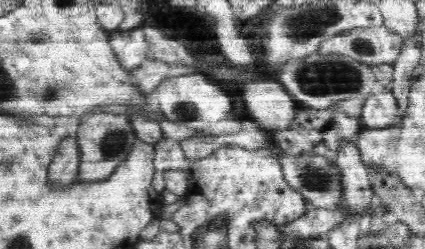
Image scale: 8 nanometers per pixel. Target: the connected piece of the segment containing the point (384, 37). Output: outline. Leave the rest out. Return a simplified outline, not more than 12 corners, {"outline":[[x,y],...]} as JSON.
{"outline":[[383,24],[333,35],[317,52],[394,66],[405,40]]}

